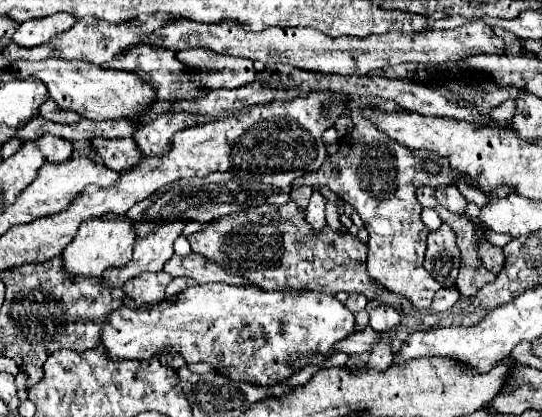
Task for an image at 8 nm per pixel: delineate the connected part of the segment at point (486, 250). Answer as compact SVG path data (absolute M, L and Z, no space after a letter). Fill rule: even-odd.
M483 239L483 241L479 243L477 255L479 255L483 267L485 267L487 271L493 271L495 275L497 275L497 273L503 269L503 265L505 265L503 249L497 247L497 245L493 245L493 243L489 243L487 239Z

